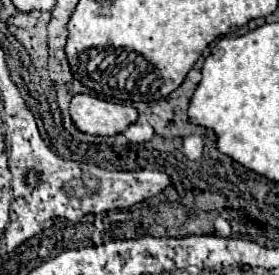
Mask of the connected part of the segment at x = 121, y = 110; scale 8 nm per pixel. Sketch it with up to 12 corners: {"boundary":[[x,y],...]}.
{"boundary":[[81,93],[71,119],[83,133],[117,135],[137,109]]}

